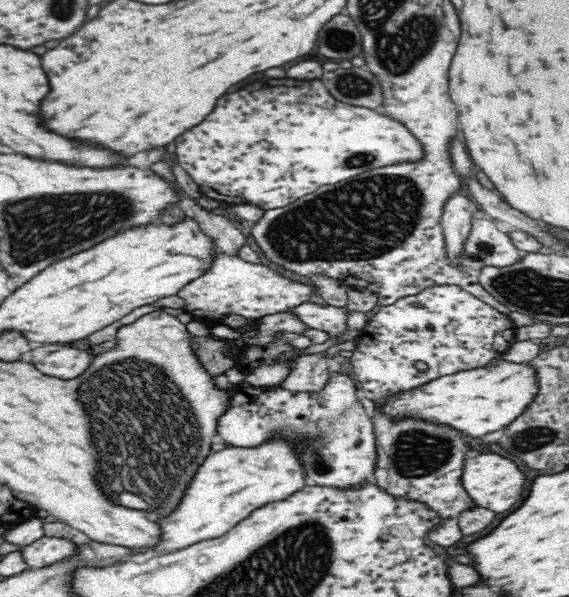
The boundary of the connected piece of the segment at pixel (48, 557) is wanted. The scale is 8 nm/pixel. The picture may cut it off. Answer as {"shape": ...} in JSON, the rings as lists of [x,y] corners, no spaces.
{"shape":[[[44,535],[41,539],[20,548],[20,552],[29,569],[39,569],[74,556],[77,548],[70,539]]]}

